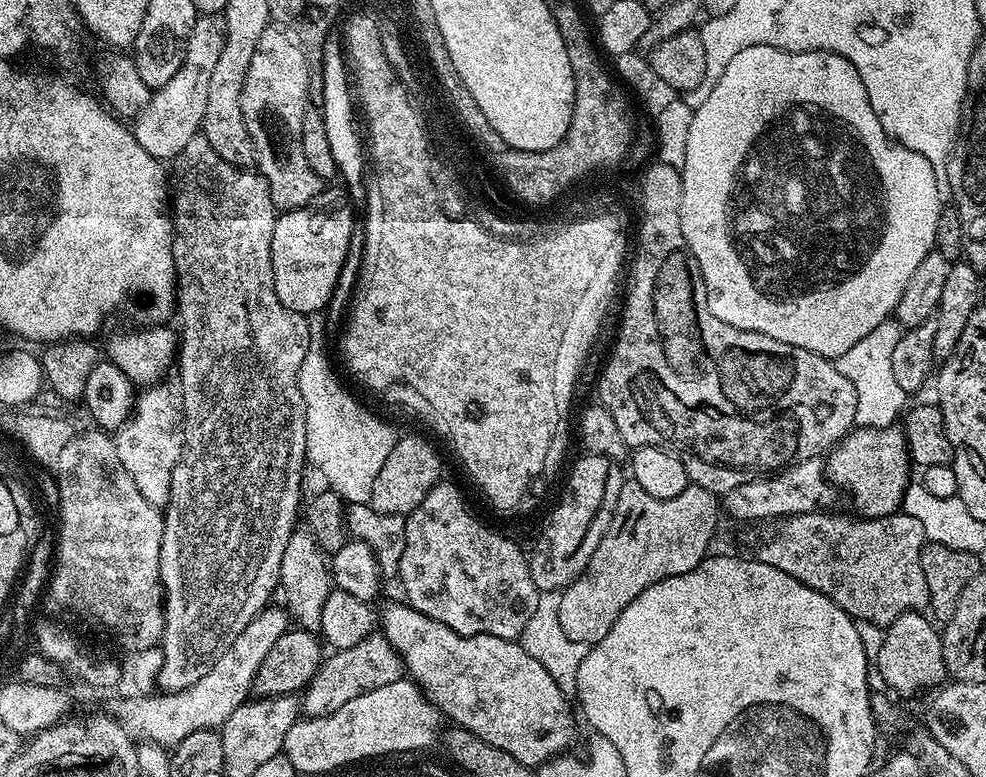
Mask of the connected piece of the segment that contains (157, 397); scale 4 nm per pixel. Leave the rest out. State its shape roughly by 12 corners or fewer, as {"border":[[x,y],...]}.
{"border":[[179,383],[147,385],[114,432],[142,498],[168,502],[184,449]]}

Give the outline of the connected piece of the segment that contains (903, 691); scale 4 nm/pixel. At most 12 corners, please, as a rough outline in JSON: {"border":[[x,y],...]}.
{"border":[[923,611],[883,629],[874,668],[900,696],[949,679]]}

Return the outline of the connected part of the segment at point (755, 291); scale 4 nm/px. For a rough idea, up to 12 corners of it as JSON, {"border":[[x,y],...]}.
{"border":[[833,52],[694,109],[708,312],[844,358],[942,197]]}

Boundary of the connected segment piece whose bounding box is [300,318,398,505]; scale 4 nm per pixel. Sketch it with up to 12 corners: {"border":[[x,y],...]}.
{"border":[[309,319],[300,367],[306,457],[349,505],[371,505],[398,439],[332,373]]}

